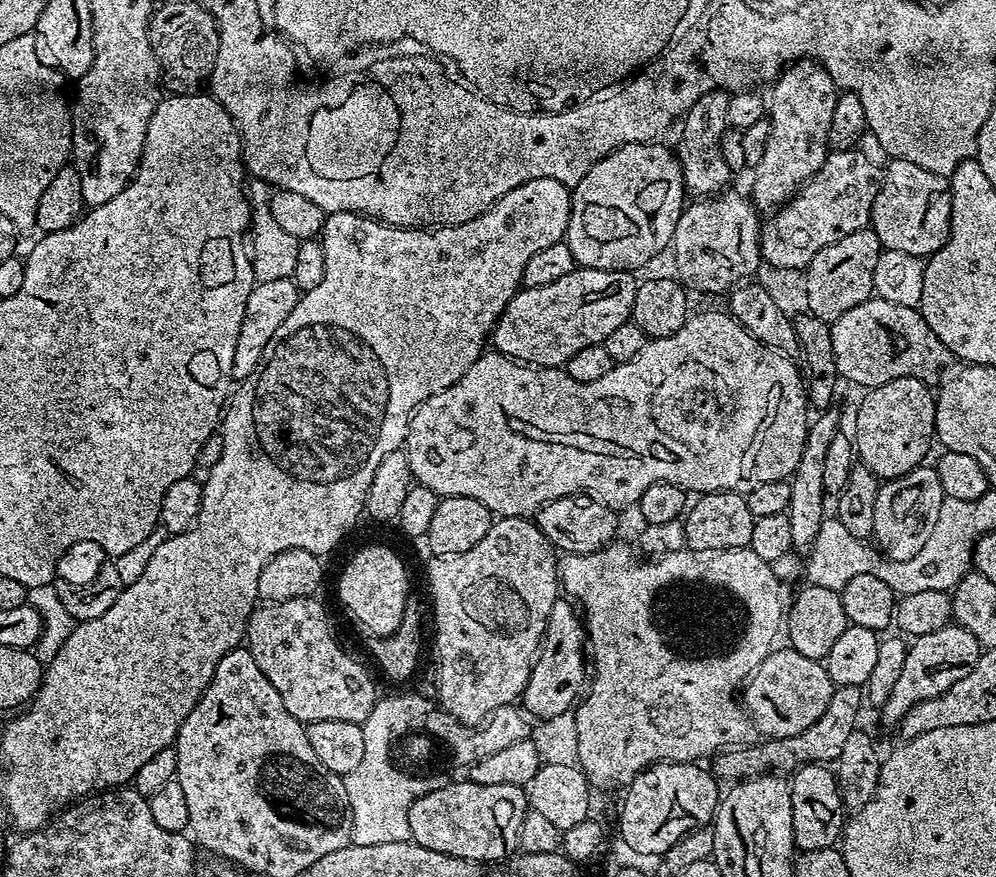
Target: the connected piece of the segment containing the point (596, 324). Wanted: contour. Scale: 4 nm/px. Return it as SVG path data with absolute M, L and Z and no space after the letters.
M576 267L570 274L558 278L558 282L550 282L550 286L521 287L516 294L515 303L520 304L520 353L523 363L538 368L559 368L567 365L568 360L578 350L591 344L603 344L606 338L618 326L632 319L637 278L632 272L615 272L614 270L598 270L597 268Z

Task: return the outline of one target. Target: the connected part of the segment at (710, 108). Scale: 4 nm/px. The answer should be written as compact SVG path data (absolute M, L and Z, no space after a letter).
M727 91L707 92L698 98L698 102L694 102L694 106L690 106L679 125L680 141L674 144L674 151L682 170L685 189L693 197L719 194L729 187L728 179L733 179L734 173L730 166L726 166L726 158L722 158L722 134L729 128L726 118L729 107L730 95Z

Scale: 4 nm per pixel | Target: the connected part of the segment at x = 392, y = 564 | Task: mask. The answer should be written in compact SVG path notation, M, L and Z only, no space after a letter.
M368 544L360 548L344 564L340 577L336 580L336 596L340 604L368 631L369 637L389 636L398 630L398 622L402 622L402 614L406 610L406 602L410 599L408 592L408 568L404 560L392 548L384 544Z

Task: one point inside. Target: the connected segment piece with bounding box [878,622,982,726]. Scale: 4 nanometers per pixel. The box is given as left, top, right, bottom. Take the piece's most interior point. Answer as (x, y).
(934, 662)

